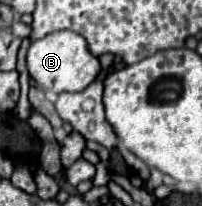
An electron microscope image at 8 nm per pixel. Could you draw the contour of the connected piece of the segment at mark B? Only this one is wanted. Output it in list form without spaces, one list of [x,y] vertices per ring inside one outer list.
[[[60,30],[52,32],[40,40],[34,40],[26,54],[26,66],[30,72],[30,78],[40,88],[50,88],[54,92],[80,92],[84,90],[100,72],[100,62],[88,52],[86,40],[72,32],[72,30]]]

